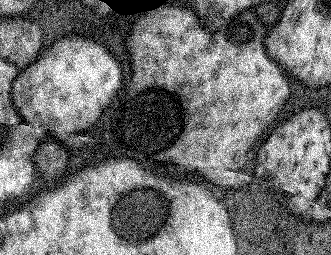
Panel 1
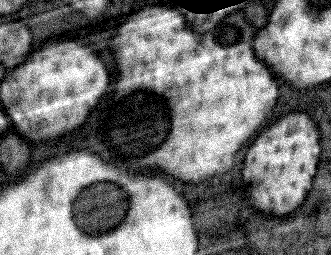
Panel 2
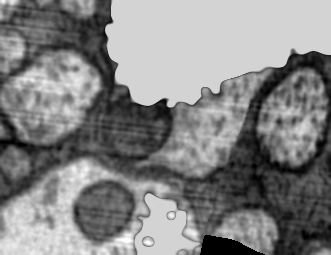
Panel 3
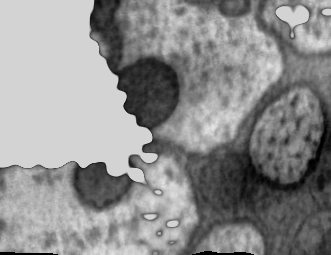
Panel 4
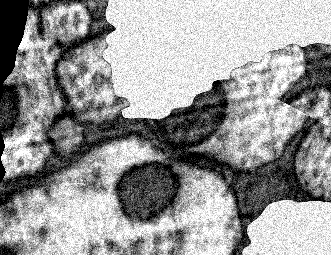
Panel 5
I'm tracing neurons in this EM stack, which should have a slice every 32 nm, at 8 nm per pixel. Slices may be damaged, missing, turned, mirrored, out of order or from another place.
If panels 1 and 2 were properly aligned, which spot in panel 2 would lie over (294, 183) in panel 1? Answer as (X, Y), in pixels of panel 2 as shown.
(281, 186)

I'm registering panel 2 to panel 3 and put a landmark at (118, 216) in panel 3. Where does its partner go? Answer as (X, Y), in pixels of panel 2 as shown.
(112, 215)

